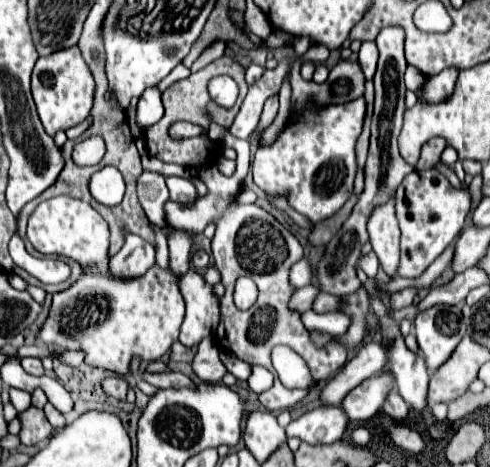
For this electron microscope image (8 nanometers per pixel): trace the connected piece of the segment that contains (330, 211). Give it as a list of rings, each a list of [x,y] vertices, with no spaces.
[[[355,99],[349,103],[341,105],[329,105],[329,107],[319,107],[301,117],[293,127],[287,127],[279,139],[269,145],[269,147],[259,147],[253,155],[251,171],[255,183],[269,193],[287,193],[291,207],[305,215],[311,223],[323,221],[331,215],[335,215],[345,201],[351,197],[353,191],[353,179],[357,171],[355,163],[355,141],[361,133],[363,127],[363,117],[365,117],[365,99]]]

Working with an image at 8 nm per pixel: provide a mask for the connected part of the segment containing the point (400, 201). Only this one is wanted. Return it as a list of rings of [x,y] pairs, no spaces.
[[[439,171],[409,173],[397,189],[397,219],[401,227],[401,259],[397,267],[399,277],[419,277],[461,233],[465,217],[473,207],[469,187],[453,187]]]

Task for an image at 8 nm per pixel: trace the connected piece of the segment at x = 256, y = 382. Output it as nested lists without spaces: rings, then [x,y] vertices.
[[[251,365],[251,377],[249,377],[249,387],[253,393],[263,393],[273,385],[273,375],[261,367],[261,365]]]

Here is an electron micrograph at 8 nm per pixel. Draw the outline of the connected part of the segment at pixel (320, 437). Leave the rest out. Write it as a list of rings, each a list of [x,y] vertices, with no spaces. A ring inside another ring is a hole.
[[[317,407],[291,421],[285,433],[287,437],[299,437],[309,445],[329,445],[341,439],[347,421],[341,407]]]

